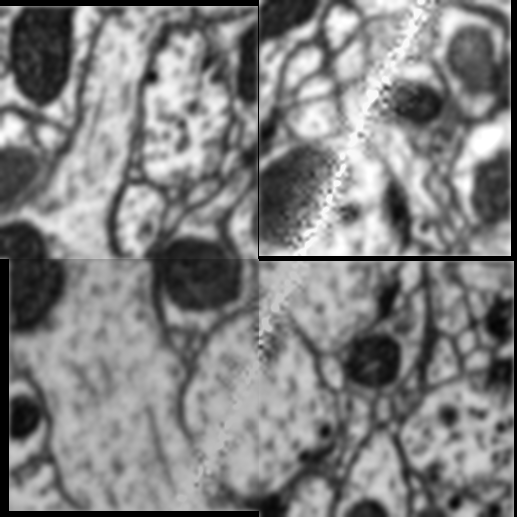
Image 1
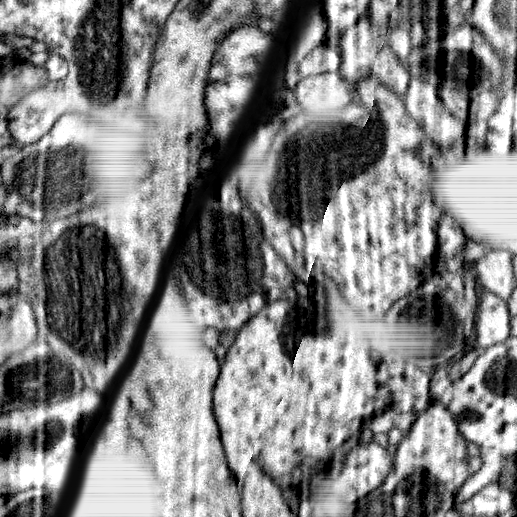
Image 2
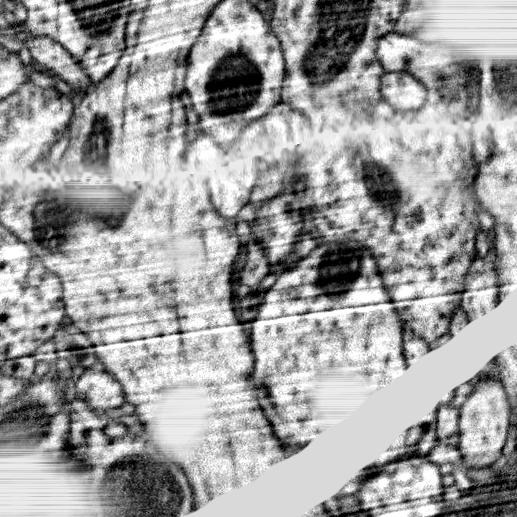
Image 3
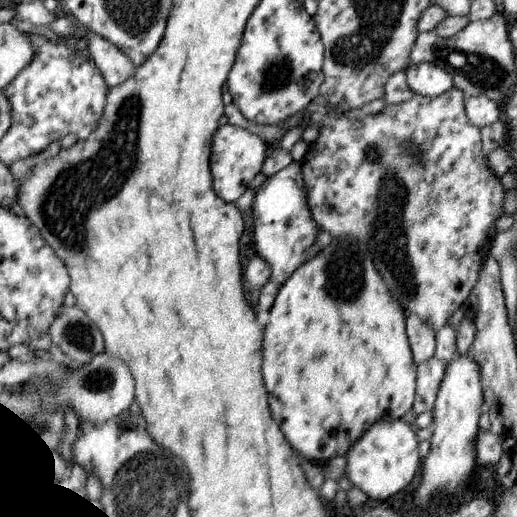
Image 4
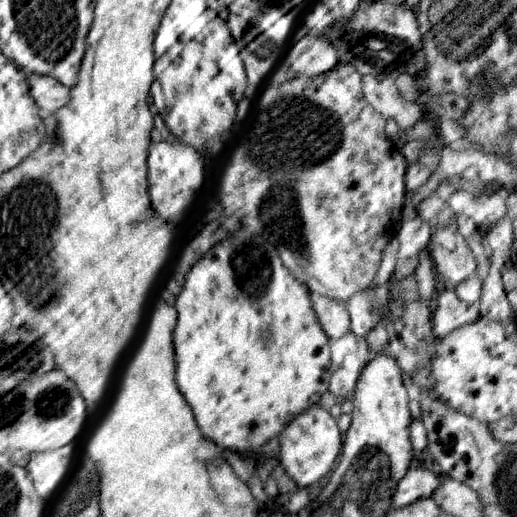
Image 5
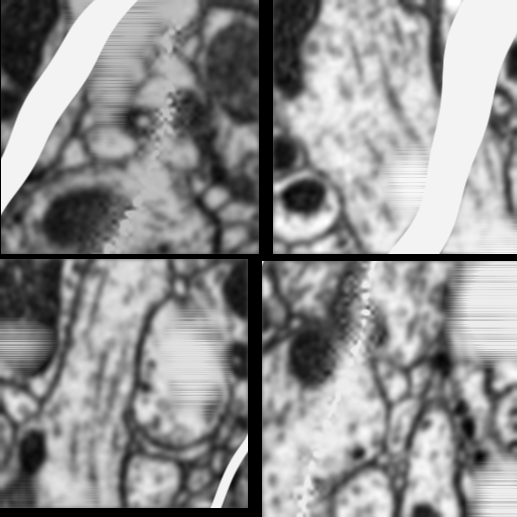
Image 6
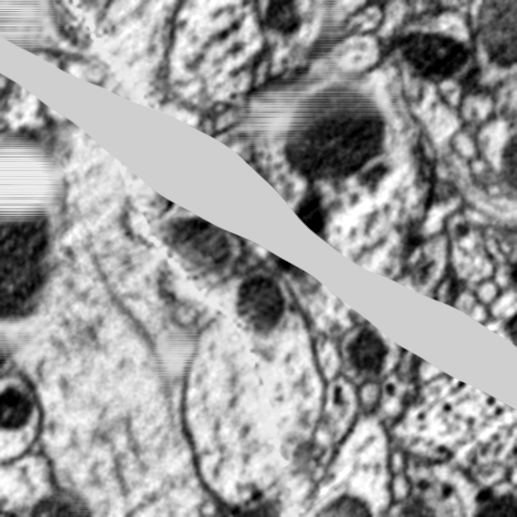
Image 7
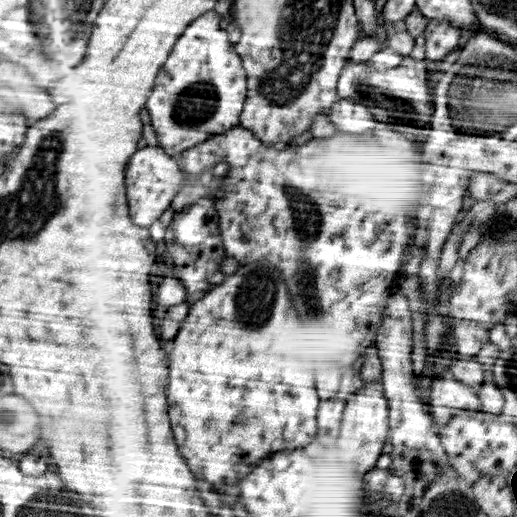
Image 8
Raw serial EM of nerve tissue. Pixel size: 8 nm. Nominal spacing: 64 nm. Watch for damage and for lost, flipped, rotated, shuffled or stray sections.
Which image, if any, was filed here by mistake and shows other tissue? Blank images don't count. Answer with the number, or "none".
none

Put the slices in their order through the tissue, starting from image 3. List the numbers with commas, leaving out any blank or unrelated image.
3, 8, 4, 6, 5, 7, 1, 2

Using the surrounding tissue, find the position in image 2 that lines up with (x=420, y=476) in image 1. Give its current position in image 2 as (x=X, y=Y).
(x=477, y=439)

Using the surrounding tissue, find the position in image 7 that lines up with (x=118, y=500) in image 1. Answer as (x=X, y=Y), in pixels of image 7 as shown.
(x=109, y=492)

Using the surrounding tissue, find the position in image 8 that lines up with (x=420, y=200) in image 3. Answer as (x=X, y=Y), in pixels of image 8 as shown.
(x=341, y=226)

